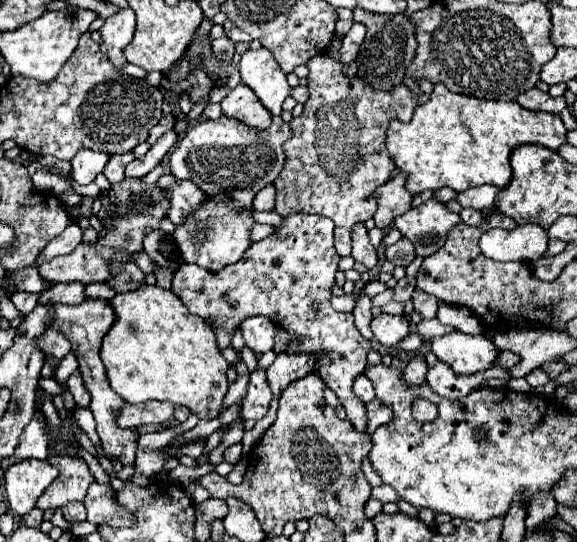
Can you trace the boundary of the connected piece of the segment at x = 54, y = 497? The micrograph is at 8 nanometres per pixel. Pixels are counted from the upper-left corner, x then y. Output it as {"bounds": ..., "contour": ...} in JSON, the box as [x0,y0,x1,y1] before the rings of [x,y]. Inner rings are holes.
{"bounds":[38,456,94,508],"contour":[[[50,456],[50,462],[60,470],[60,476],[48,486],[48,490],[40,496],[38,508],[62,508],[68,502],[82,500],[86,496],[88,486],[94,482],[94,476],[88,464],[80,456]]]}

